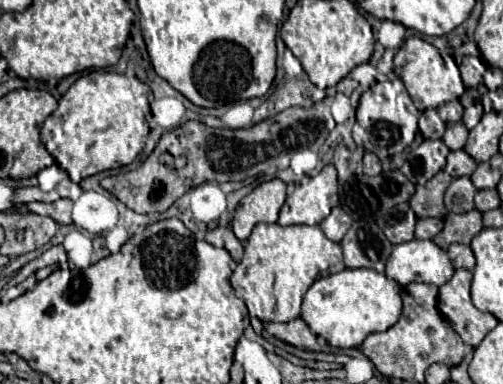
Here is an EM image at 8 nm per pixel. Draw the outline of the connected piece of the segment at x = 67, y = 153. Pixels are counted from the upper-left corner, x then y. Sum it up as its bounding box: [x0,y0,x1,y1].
[41,70,151,182]

